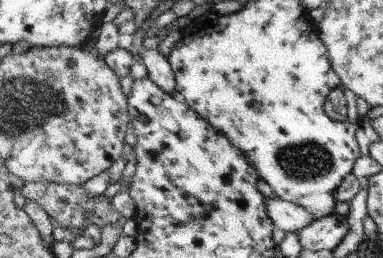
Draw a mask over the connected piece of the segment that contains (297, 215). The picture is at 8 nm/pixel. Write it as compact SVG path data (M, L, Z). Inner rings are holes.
M279 197L265 199L264 211L274 227L288 234L302 230L313 220L304 207L281 200Z

